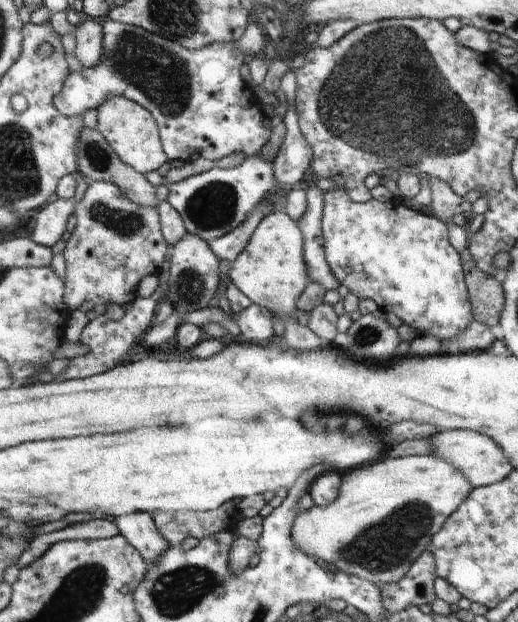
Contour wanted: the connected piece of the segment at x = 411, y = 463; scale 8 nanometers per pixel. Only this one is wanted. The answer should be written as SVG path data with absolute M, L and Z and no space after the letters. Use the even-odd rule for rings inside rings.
M408 455L405 457L398 457L397 459L380 460L378 464L372 462L372 466L360 466L360 468L354 468L354 470L344 472L341 475L340 492L338 492L338 497L333 504L326 504L326 506L314 505L310 509L299 511L297 518L293 522L292 528L290 528L290 540L292 540L294 546L300 548L308 558L312 558L312 560L319 558L322 562L333 564L333 568L338 572L344 572L344 574L348 574L348 576L358 576L360 580L367 580L377 586L392 584L392 582L398 582L398 580L406 578L410 566L418 560L418 557L422 556L422 553L428 550L427 546L430 544L432 536L442 528L443 521L456 512L458 506L471 495L472 490L472 483L466 480L466 475L462 474L462 471L458 470L454 464L450 464L450 462L446 462L446 460L438 458L438 456Z

